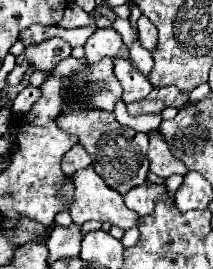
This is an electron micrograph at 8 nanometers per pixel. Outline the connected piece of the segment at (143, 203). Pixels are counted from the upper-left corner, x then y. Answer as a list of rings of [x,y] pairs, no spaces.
[[[145,180],[141,184],[141,188],[131,188],[131,192],[125,194],[125,204],[127,204],[127,208],[135,210],[139,216],[145,216],[145,214],[153,212],[155,200],[163,194],[167,194],[165,184],[155,184],[155,182]]]

